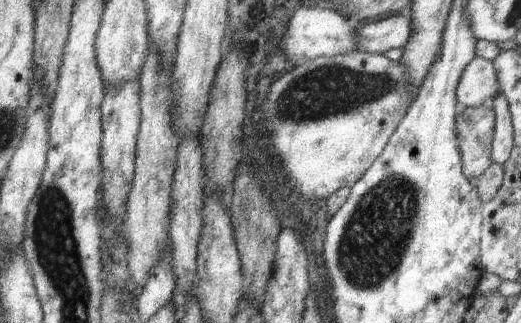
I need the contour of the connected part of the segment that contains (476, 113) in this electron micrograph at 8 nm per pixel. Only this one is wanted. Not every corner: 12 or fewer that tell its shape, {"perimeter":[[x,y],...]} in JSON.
{"perimeter":[[463,107],[457,144],[466,178],[490,166],[494,113]]}

